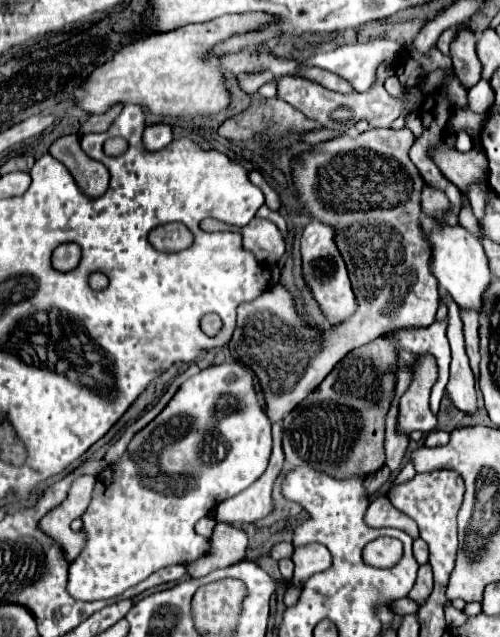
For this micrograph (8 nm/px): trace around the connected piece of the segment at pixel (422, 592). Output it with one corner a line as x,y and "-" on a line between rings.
430,564
421,566
421,568
419,568
419,574
417,574
417,580
415,580
415,586
413,586
413,590
409,592
409,598
413,598
415,602
423,604
423,602
429,598
429,594
431,594
433,590
433,584
433,572

